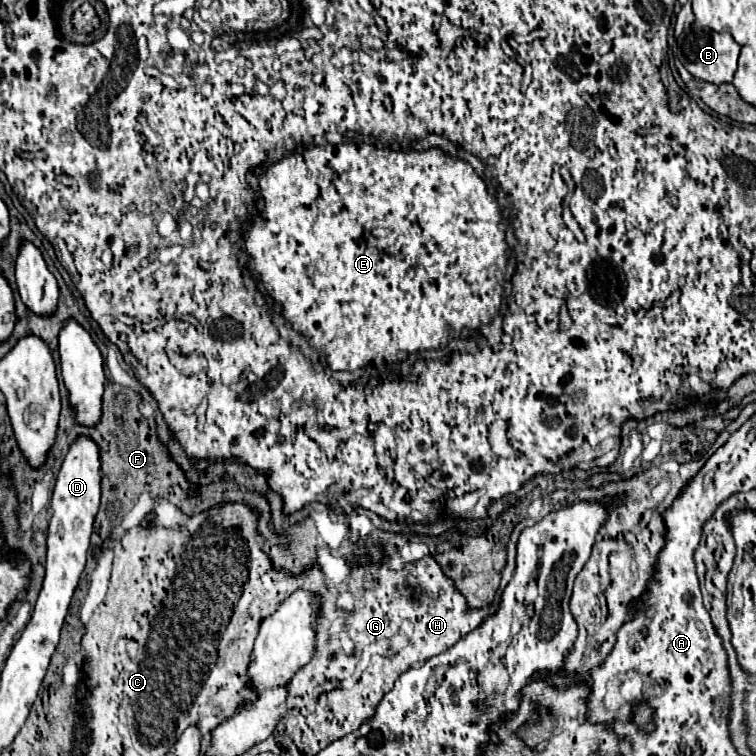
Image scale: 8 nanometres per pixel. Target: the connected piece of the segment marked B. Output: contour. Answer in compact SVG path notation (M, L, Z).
M693 24L691 28L687 28L679 36L677 46L681 50L679 60L691 72L691 76L695 76L699 80L705 80L705 82L711 82L711 84L725 84L725 82L733 80L733 74L737 70L737 58L739 58L741 46L733 40L731 34L727 34L727 32L723 32L723 34L705 32L701 26Z

